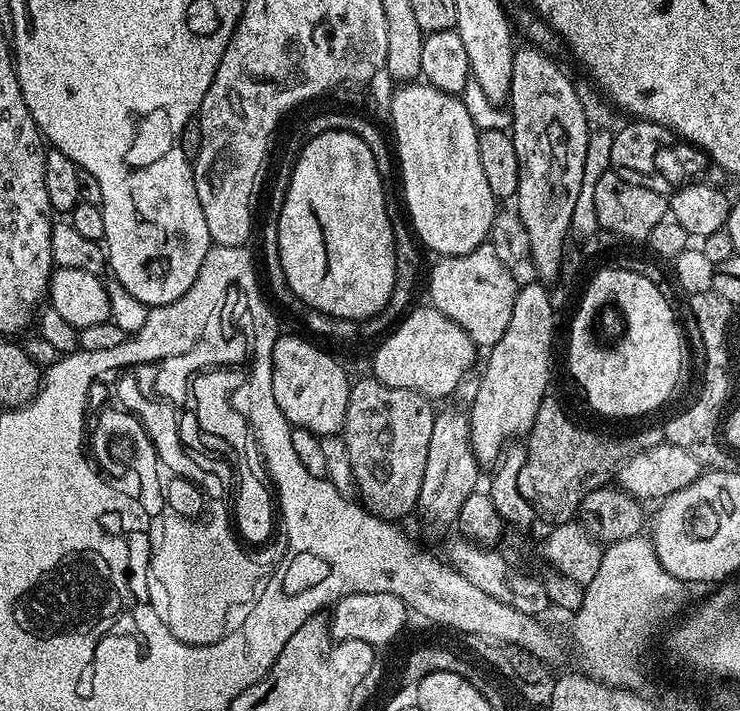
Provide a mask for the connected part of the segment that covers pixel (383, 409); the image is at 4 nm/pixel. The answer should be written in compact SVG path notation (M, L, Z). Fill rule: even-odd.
M375 378L367 379L352 384L342 438L350 450L350 466L363 507L381 520L400 522L403 516L410 515L412 511L415 513L420 503L422 474L426 474L426 454L430 434L434 434L436 412L432 408L433 401L420 392L386 386Z

